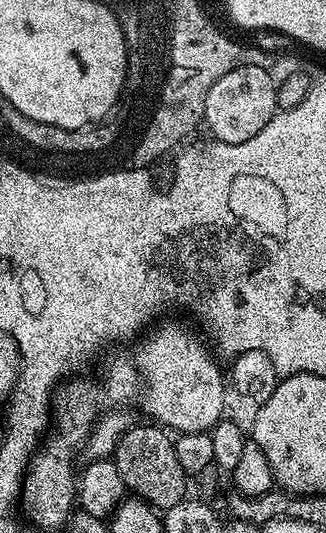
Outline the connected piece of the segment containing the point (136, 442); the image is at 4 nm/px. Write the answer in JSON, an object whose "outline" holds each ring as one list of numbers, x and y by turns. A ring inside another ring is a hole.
{"outline":[[144,423,137,424,134,428,133,425,126,427,117,437,117,449,111,459,118,467,126,489,136,499,146,500,155,510,164,510,186,499,187,473,183,470,183,466,179,466,179,454,175,454,170,433,156,423]]}

